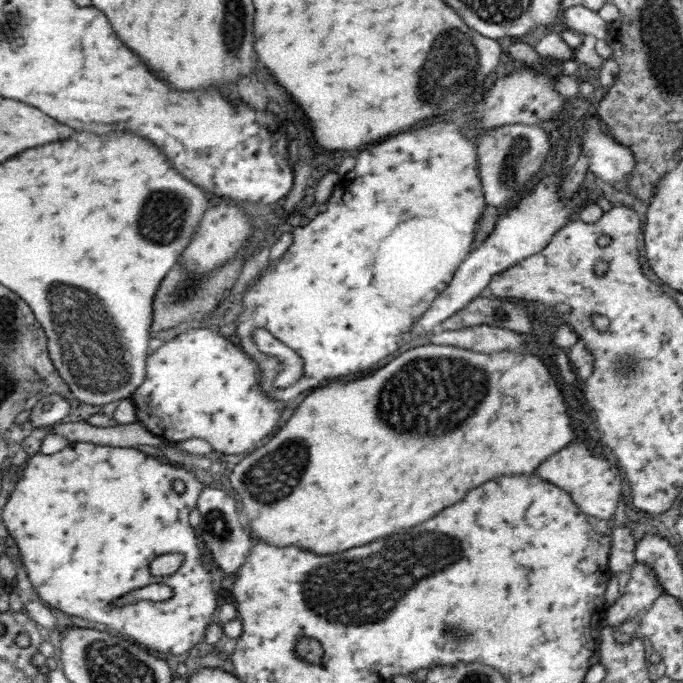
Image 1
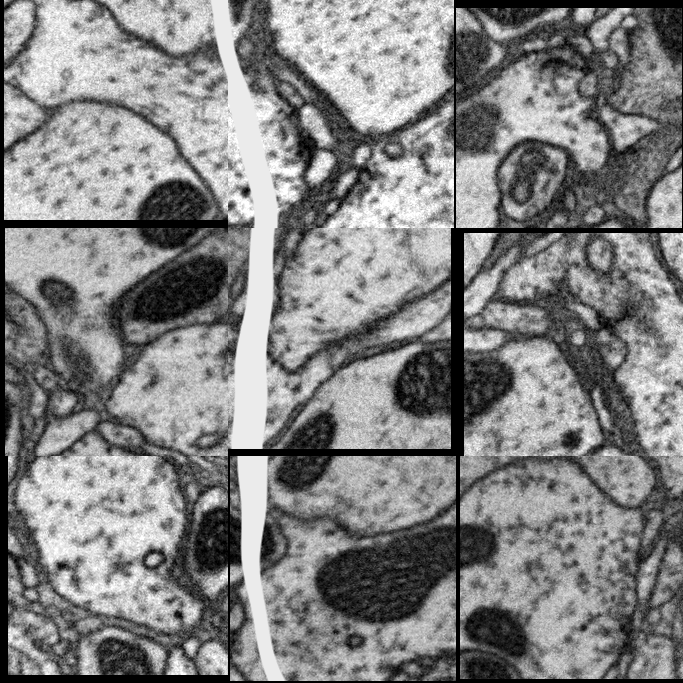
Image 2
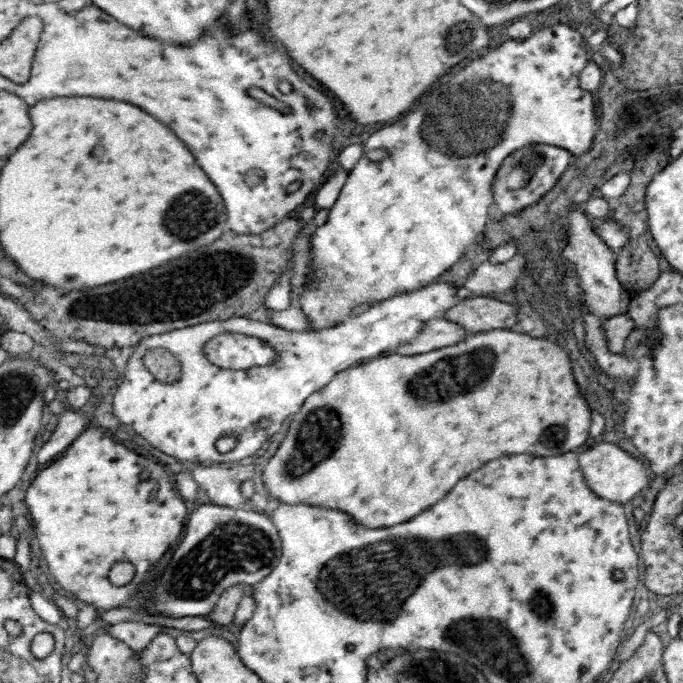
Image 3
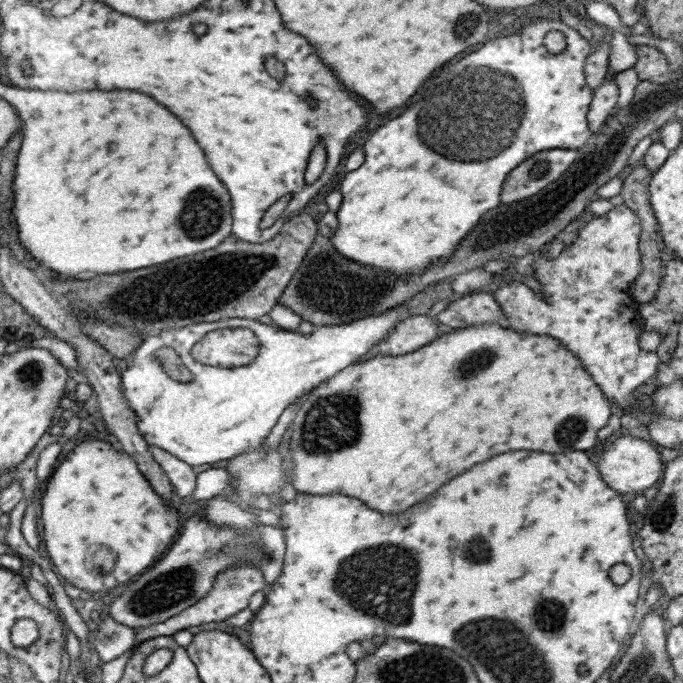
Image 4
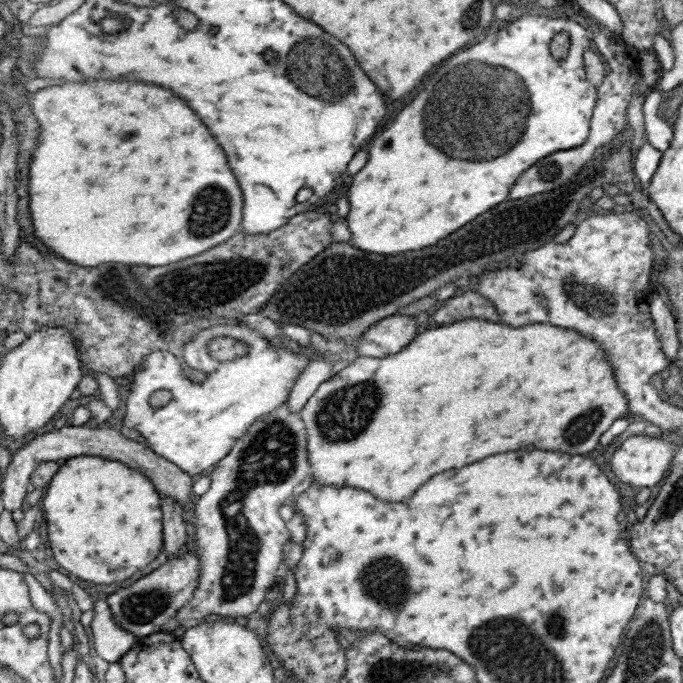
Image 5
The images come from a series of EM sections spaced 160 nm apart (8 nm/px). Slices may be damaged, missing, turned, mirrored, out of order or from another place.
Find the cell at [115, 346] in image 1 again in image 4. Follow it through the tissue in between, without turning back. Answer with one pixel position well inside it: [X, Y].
[108, 182]

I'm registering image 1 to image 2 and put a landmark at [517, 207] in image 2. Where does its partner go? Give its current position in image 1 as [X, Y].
[509, 201]

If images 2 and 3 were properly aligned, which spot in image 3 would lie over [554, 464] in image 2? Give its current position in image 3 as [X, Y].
[536, 470]

